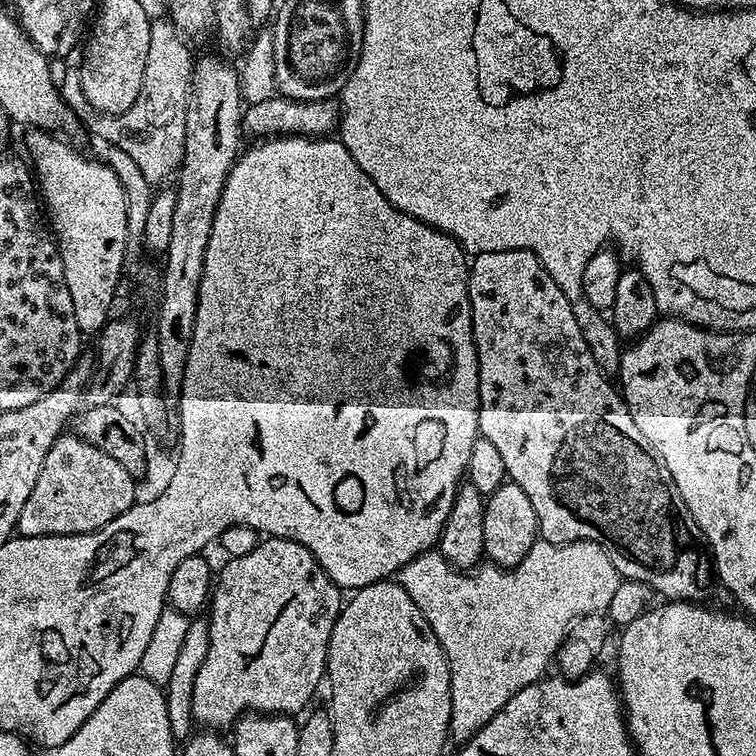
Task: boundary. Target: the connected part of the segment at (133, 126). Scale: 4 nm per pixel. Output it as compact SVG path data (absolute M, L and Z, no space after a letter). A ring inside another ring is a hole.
M171 17L153 19L142 90L127 112L107 119L108 141L130 154L152 186L164 181L171 173L173 175L184 157L188 91L191 88L194 63L194 55L187 42Z

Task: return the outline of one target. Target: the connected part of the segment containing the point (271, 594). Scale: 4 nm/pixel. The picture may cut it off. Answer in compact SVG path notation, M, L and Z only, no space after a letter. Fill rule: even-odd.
M261 539L250 553L227 563L221 572L219 569L210 597L210 650L206 650L206 662L202 662L198 678L194 678L193 721L208 730L224 730L220 728L231 729L248 713L303 713L316 687L326 680L328 643L334 622L340 617L342 589L322 570L310 550L293 540Z

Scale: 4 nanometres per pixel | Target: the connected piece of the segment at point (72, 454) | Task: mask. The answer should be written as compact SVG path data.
M61 434L54 442L54 446L50 446L46 462L42 462L38 482L34 482L34 490L30 490L26 506L22 506L22 514L16 523L16 532L22 536L73 536L96 532L102 526L114 522L118 514L130 510L133 504L137 503L136 486L137 481L106 452L90 446L90 442L80 440L75 434Z

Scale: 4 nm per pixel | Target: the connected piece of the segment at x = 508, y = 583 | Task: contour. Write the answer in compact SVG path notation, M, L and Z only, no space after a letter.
M537 539L536 545L528 552L526 558L515 564L513 568L498 568L491 562L485 563L475 570L451 568L446 562L446 558L441 556L439 551L433 550L422 553L418 558L409 562L405 568L400 569L398 573L399 584L406 590L406 594L410 594L414 606L418 606L418 610L422 610L422 614L426 614L426 622L430 622L430 626L448 659L450 698L452 699L451 739L457 745L465 744L471 736L478 734L478 730L482 730L482 726L486 726L486 722L490 722L490 718L494 718L494 714L498 714L498 710L502 710L502 706L506 706L506 702L510 702L510 698L514 698L514 694L518 694L518 690L522 690L541 679L549 671L549 669L547 670L548 663L551 665L557 659L557 652L563 646L572 625L586 615L603 613L610 606L610 598L614 598L614 592L618 590L621 579L620 571L617 570L612 561L612 553L607 552L600 544L595 544L593 540L579 540L573 544L551 544L545 540Z

